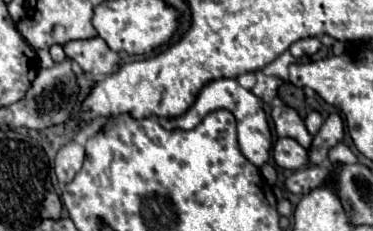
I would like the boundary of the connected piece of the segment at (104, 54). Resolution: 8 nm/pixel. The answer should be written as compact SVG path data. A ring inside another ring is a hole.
M93 37L87 41L69 41L63 49L65 55L71 57L91 77L109 75L117 69L119 63L119 55L113 53L101 37Z

